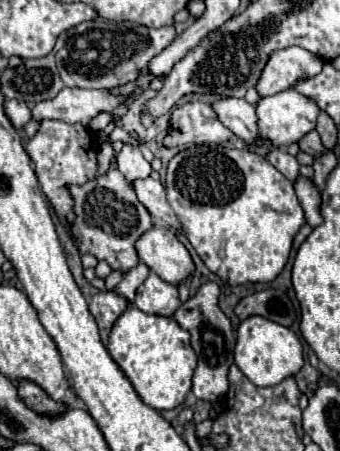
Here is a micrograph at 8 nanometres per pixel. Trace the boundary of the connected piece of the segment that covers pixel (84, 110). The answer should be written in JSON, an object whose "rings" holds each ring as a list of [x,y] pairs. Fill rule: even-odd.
{"rings":[[[62,89],[56,97],[38,101],[32,109],[32,119],[38,123],[46,119],[62,119],[66,123],[82,123],[86,127],[100,111],[110,111],[116,117],[122,117],[128,109],[124,99],[124,95],[116,97],[106,89]]]}

